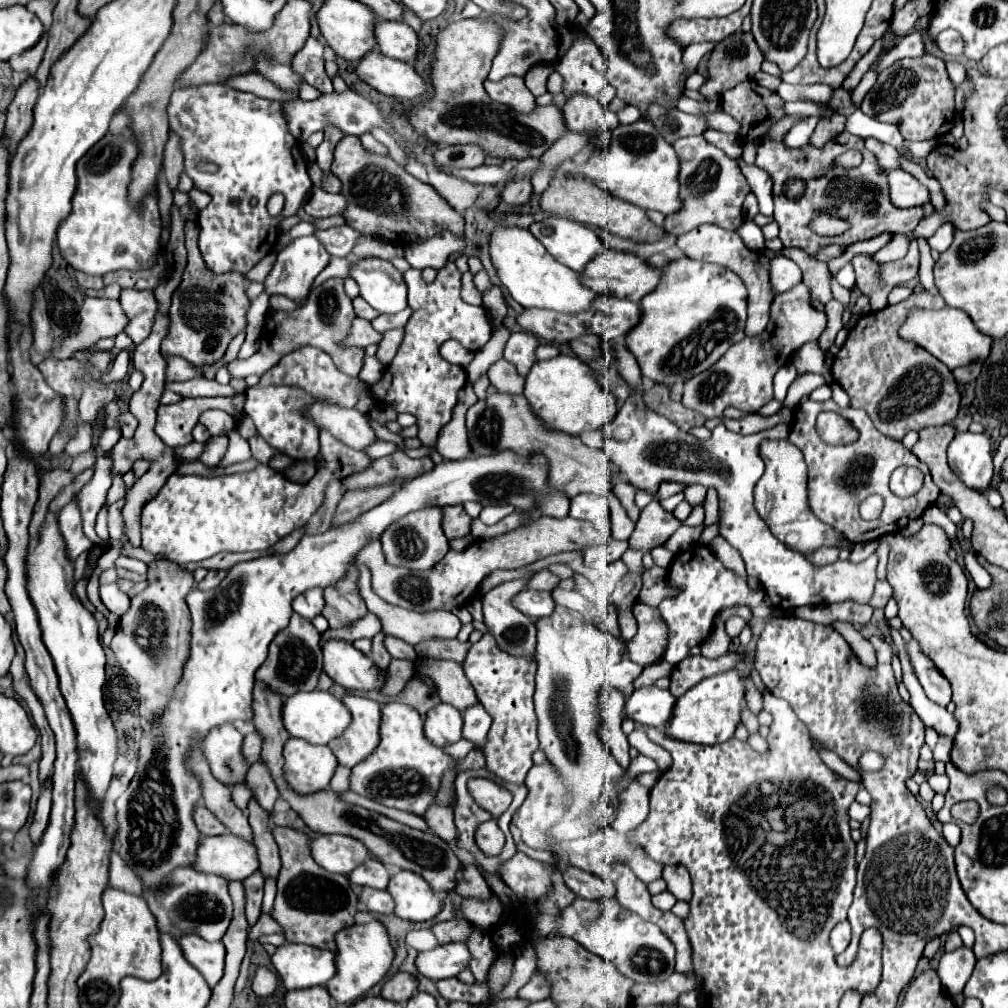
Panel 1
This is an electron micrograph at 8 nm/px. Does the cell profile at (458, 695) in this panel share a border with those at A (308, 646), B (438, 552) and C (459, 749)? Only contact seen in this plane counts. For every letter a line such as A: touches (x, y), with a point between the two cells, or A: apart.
A: apart
B: apart
C: apart

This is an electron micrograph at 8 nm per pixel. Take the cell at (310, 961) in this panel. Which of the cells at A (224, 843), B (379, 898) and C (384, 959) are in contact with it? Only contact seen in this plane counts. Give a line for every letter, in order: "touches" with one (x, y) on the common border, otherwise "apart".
A: apart
B: apart
C: touches (335, 969)

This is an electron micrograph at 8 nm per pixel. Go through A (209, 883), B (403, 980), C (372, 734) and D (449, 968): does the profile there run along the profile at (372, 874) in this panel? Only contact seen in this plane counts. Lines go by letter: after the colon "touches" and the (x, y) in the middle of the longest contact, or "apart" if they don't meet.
A: apart
B: apart
C: apart
D: apart

